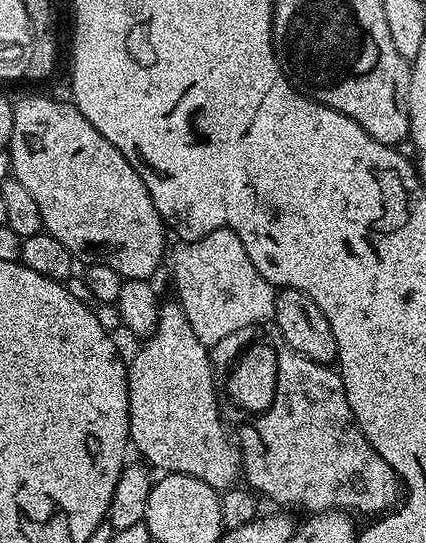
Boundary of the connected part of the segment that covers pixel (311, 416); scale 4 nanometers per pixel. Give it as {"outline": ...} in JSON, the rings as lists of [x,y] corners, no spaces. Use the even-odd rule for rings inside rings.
{"outline":[[[272,321],[247,325],[247,329],[239,329],[239,333],[231,333],[231,337],[223,337],[223,341],[219,341],[211,348],[209,356],[213,362],[213,373],[220,391],[219,402],[224,418],[231,424],[232,430],[235,432],[236,442],[242,452],[247,453],[247,479],[249,475],[250,483],[248,483],[248,486],[254,492],[260,493],[262,496],[265,494],[267,498],[274,499],[277,503],[282,503],[285,506],[282,508],[306,507],[306,512],[309,513],[348,511],[356,513],[358,516],[361,514],[377,517],[382,513],[388,512],[398,502],[399,480],[397,474],[391,469],[391,465],[387,465],[387,461],[383,461],[383,457],[379,457],[379,453],[375,453],[375,449],[369,444],[367,437],[359,429],[359,425],[351,413],[351,405],[347,405],[347,393],[345,392],[341,376],[332,366],[311,361],[307,357],[303,357],[295,349],[291,349],[291,345],[287,345],[281,330]]]}

